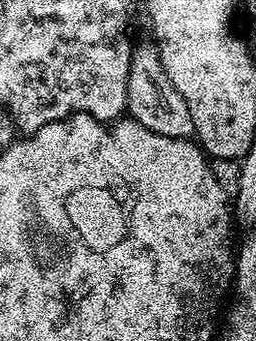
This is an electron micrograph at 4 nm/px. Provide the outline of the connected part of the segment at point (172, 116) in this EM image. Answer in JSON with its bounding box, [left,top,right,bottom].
[127,46,193,139]

